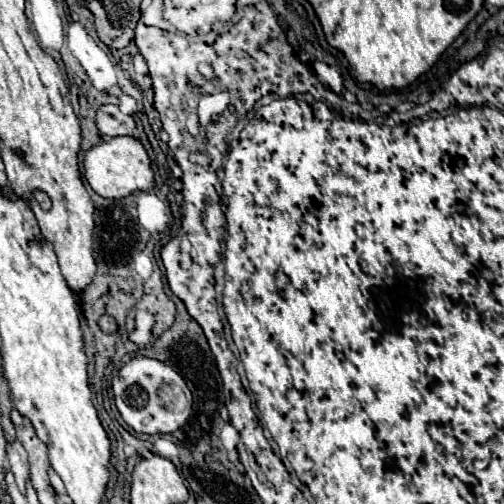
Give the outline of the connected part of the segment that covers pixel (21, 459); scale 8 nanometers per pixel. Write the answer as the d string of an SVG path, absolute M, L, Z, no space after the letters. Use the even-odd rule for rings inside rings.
M14 440L10 446L12 446L12 450L8 450L8 462L10 462L10 468L12 468L14 476L16 476L18 490L22 494L26 494L26 482L28 482L28 470L30 470L28 454L26 454L24 446L18 440Z

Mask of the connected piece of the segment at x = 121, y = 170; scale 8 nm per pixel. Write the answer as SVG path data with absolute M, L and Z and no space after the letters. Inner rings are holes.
M130 136L104 138L104 142L100 142L98 146L90 148L86 152L84 168L86 168L88 184L102 198L122 200L136 190L154 188L154 172L152 172L152 166L150 166L150 158L148 158L144 146L136 138L130 138Z

